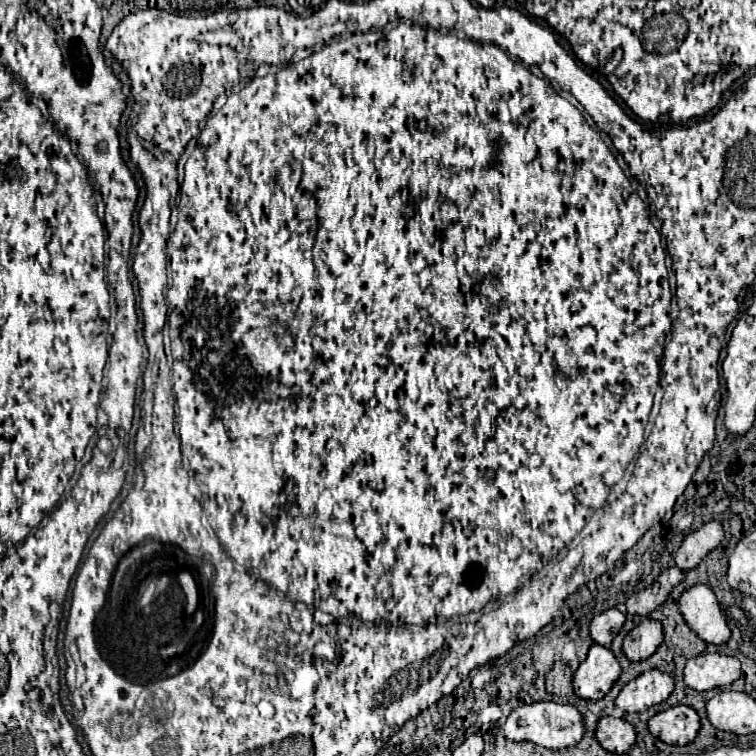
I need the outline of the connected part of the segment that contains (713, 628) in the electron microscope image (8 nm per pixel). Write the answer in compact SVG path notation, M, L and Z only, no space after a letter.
M696 584L684 590L678 598L678 610L684 616L686 624L710 644L724 644L730 638L728 624L720 612L718 600L714 592L704 586Z

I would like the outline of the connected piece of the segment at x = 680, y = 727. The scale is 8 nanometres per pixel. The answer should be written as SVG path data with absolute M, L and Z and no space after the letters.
M672 706L648 720L648 732L666 744L684 746L696 738L700 718L690 706Z

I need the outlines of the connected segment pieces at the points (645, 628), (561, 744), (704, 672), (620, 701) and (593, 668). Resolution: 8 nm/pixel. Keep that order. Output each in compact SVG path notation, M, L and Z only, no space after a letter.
M644 618L626 634L622 642L622 652L628 660L644 660L656 652L656 648L662 644L662 638L662 624L658 620Z
M534 702L534 704L522 704L510 712L506 722L500 726L500 736L506 736L508 740L528 740L544 748L566 748L574 746L582 738L582 714L570 706L570 704L556 704L556 702Z
M700 654L686 662L684 682L692 690L710 690L732 684L740 676L740 660L726 654Z
M654 668L638 678L630 680L618 694L616 706L624 712L642 712L654 704L660 704L674 690L674 680L670 674Z
M600 644L588 650L586 660L574 672L574 694L584 700L600 700L620 676L620 664L614 654Z

